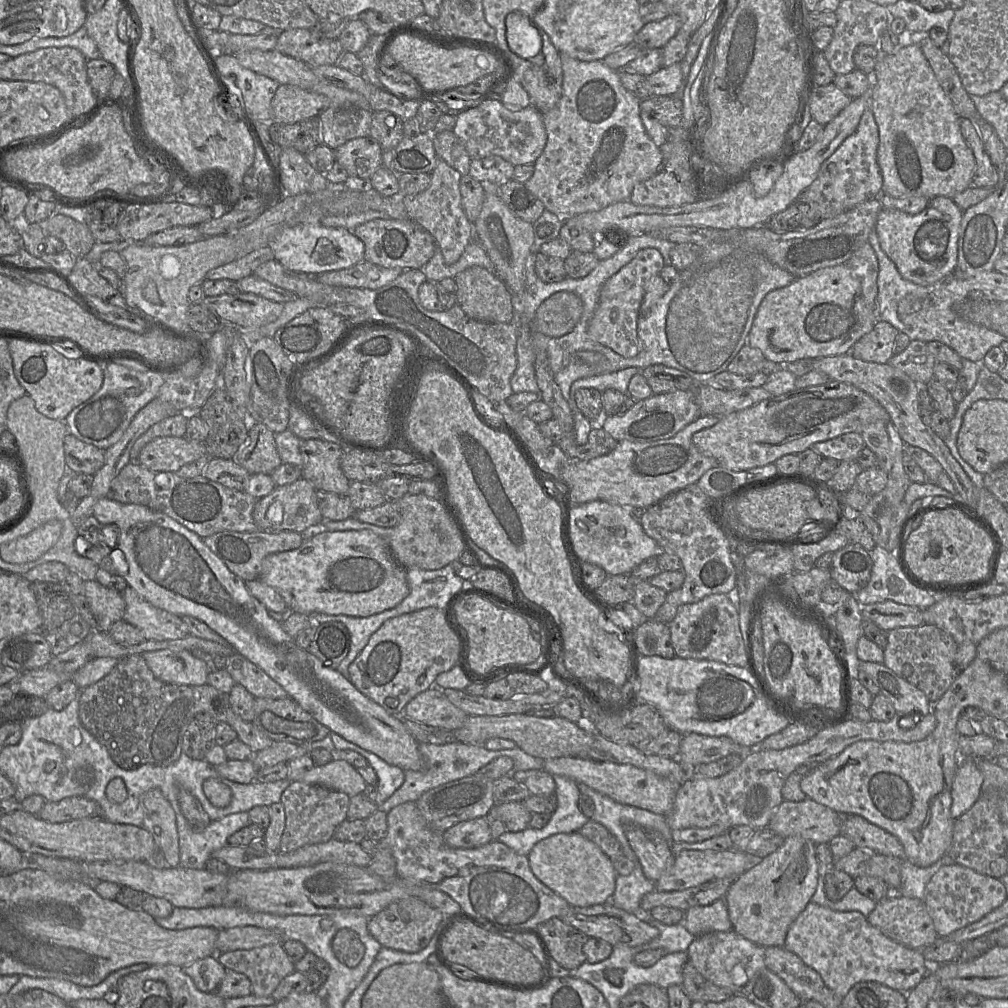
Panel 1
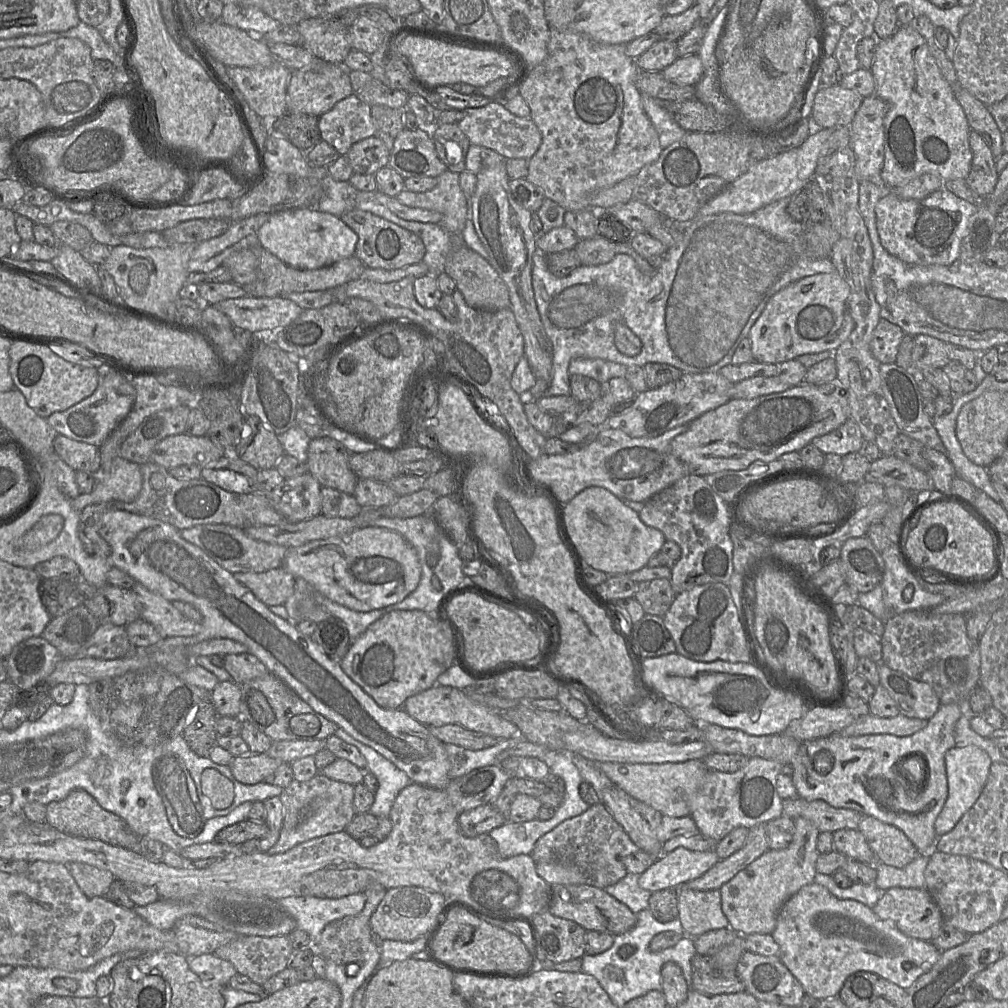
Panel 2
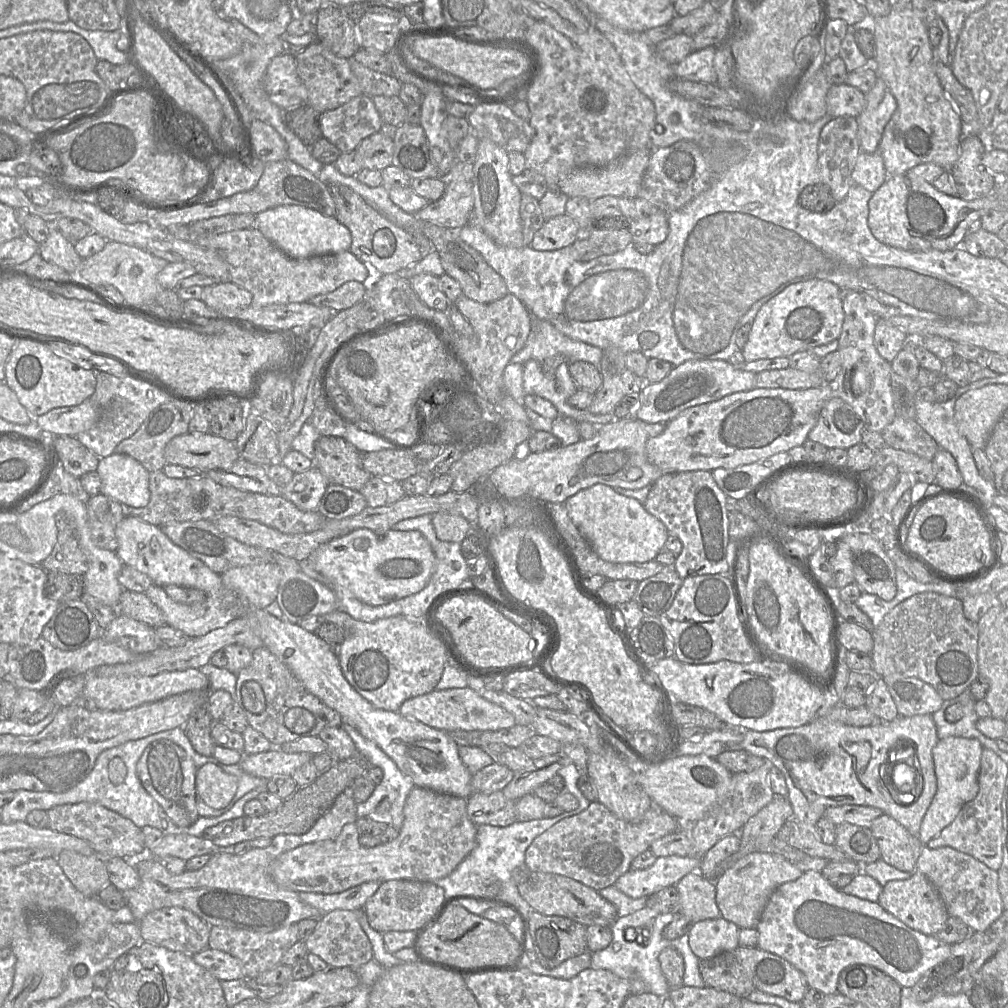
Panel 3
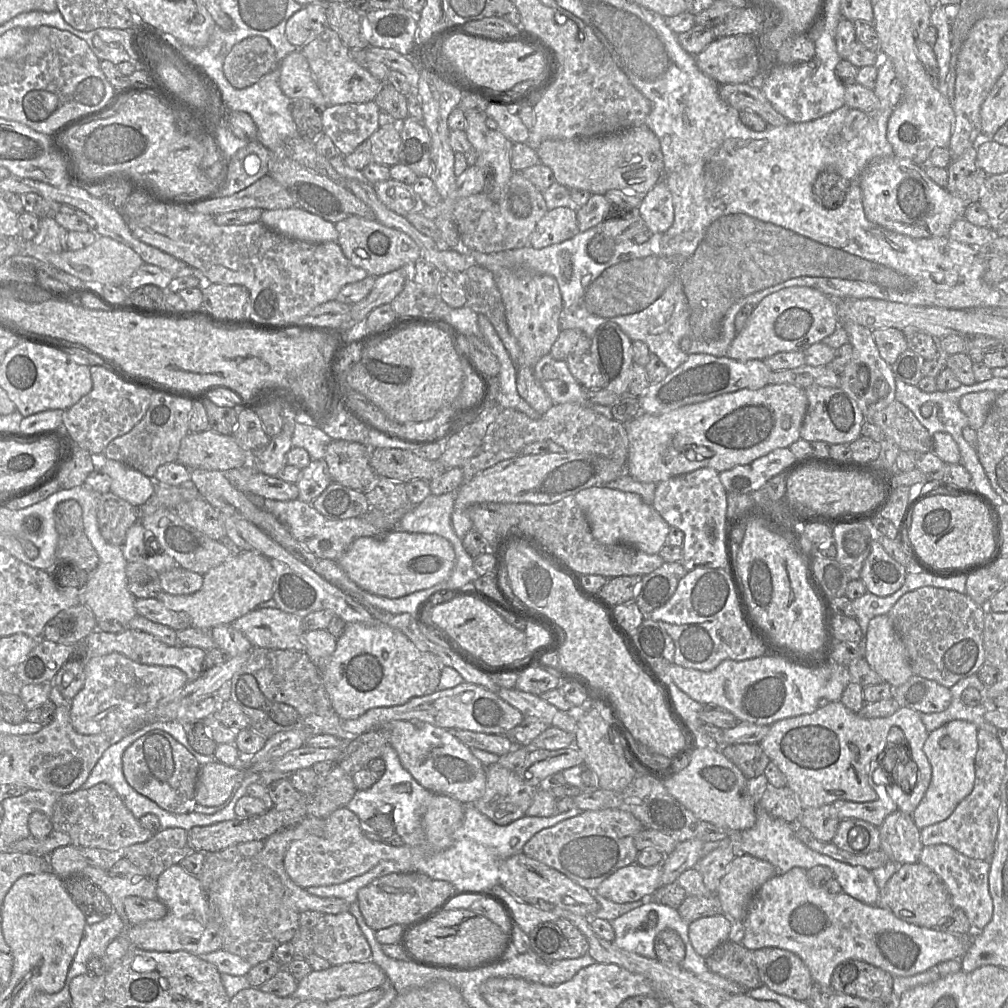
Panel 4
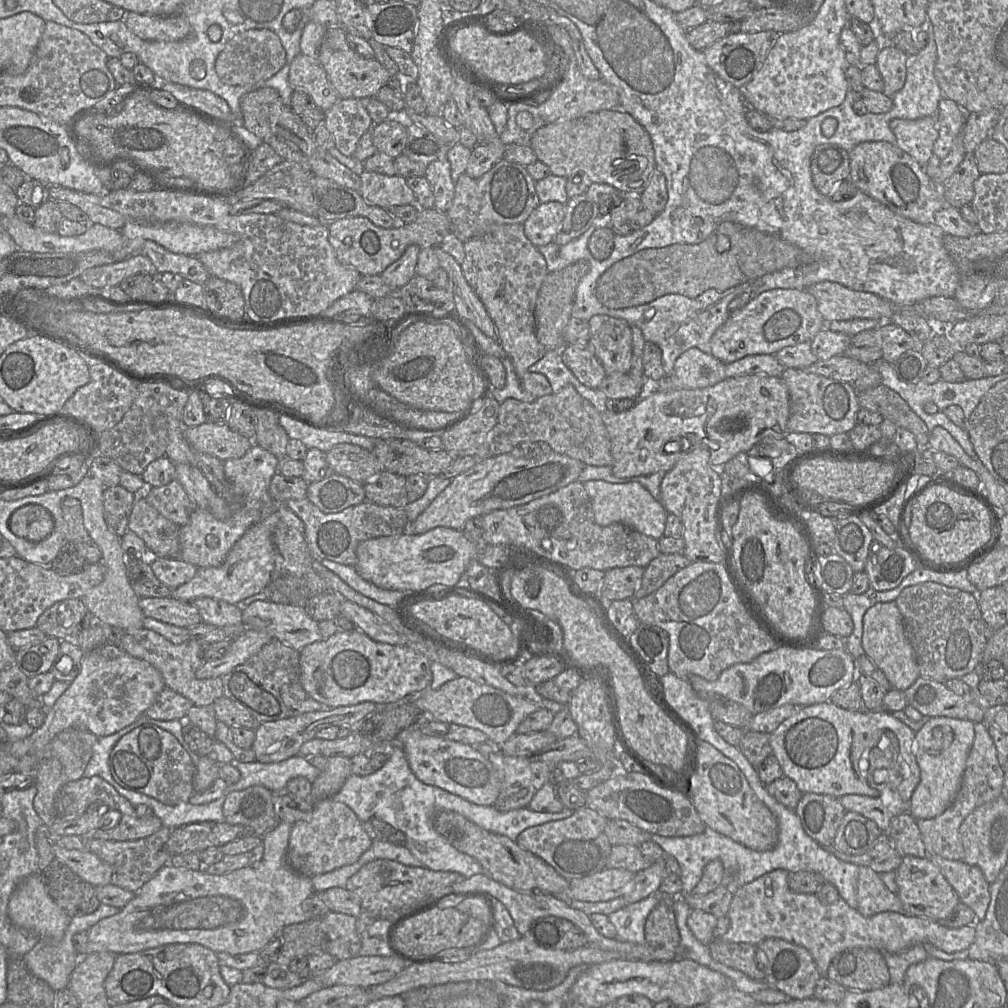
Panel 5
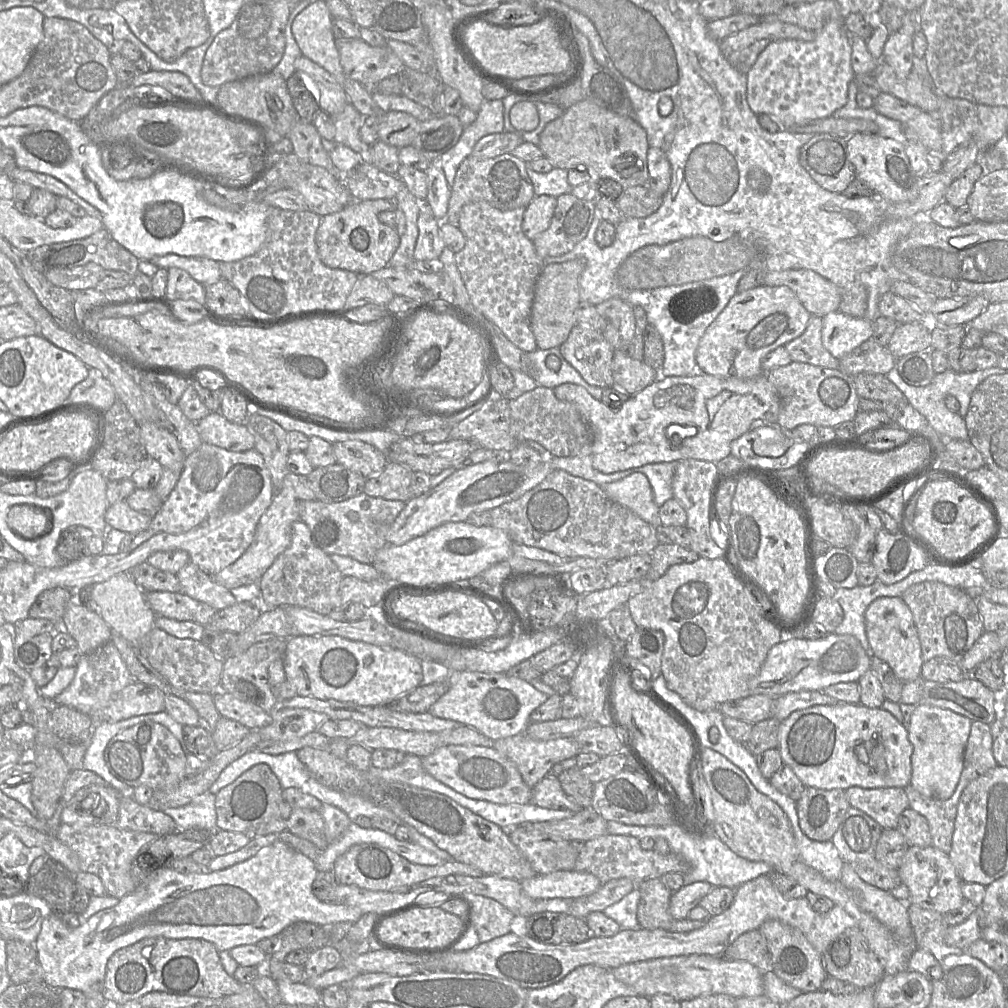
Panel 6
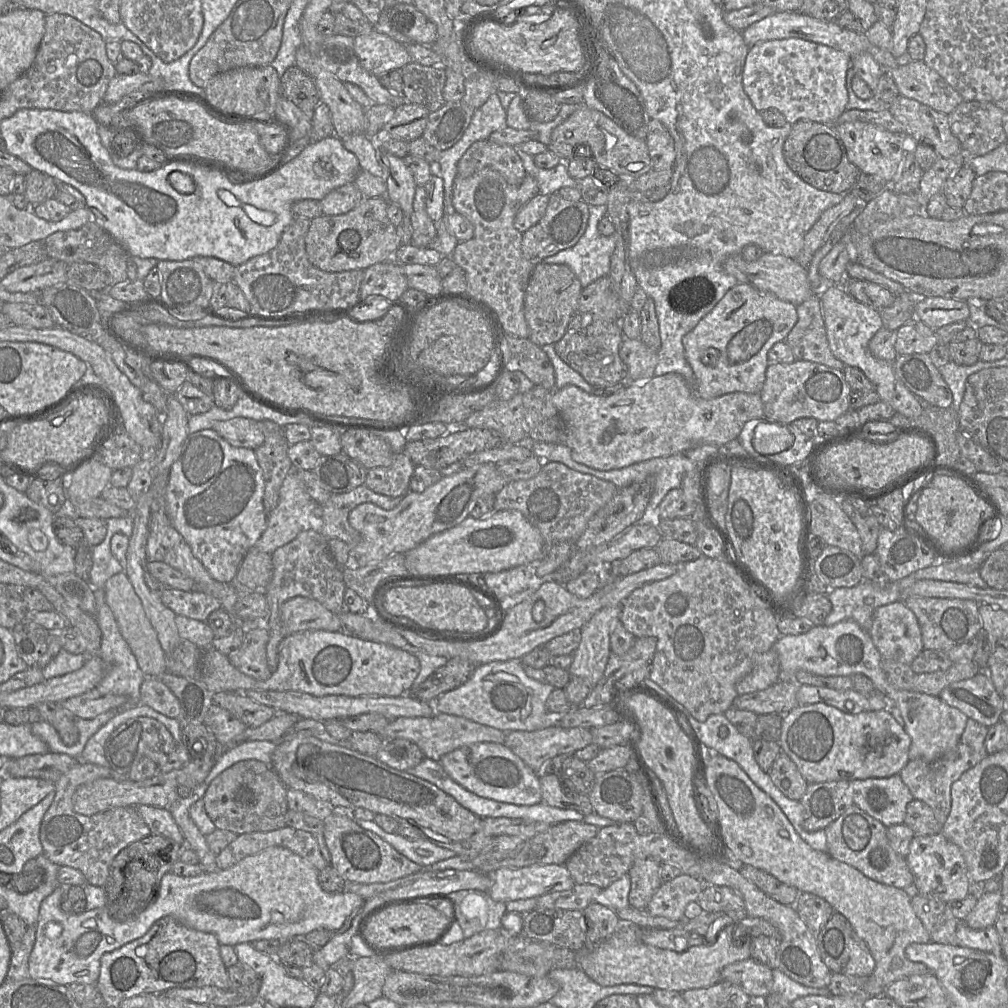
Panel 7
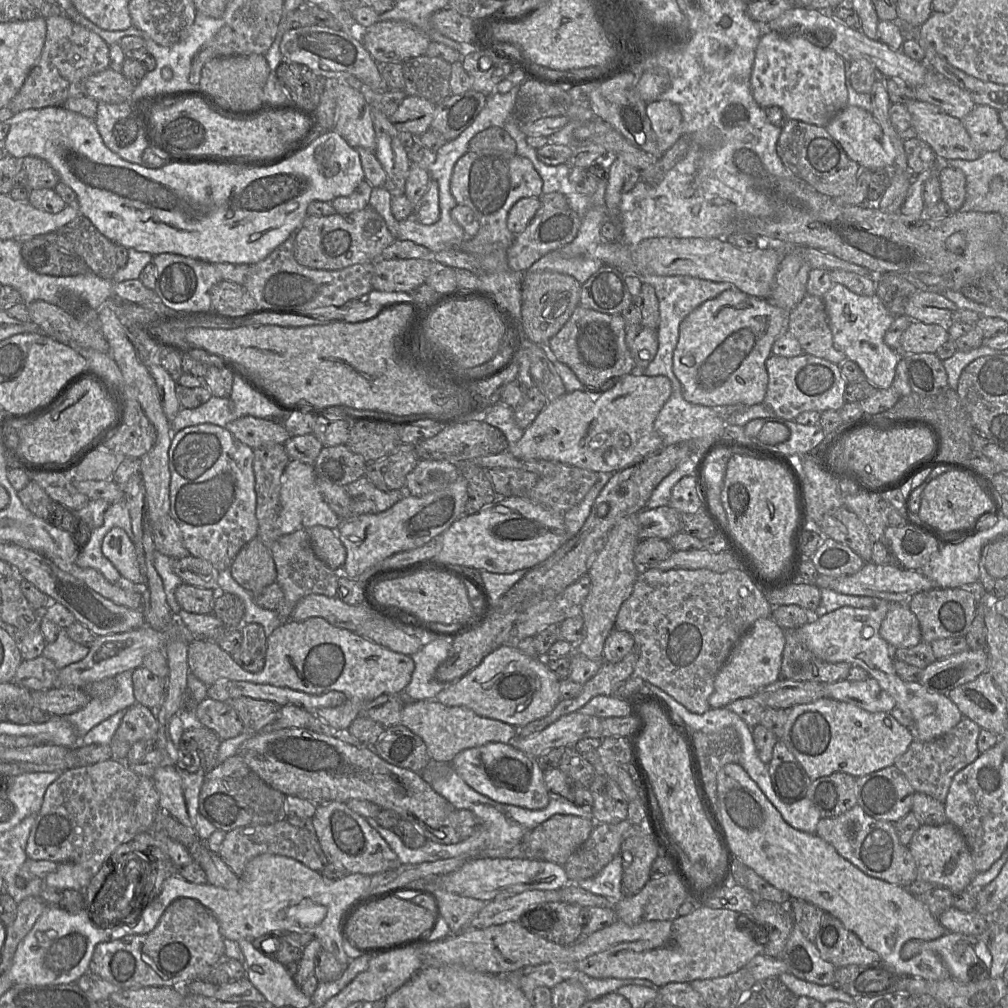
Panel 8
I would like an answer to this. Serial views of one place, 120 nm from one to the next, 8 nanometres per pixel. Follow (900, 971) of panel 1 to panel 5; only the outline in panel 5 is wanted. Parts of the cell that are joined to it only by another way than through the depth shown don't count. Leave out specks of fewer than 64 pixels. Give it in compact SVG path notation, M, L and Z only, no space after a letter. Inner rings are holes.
M777 869L734 889L727 913L730 927L718 939L756 946L769 938L783 939L806 948L822 977L827 976L836 954L848 948L866 947L882 953L899 953L919 944L931 943L939 950L954 953L966 952L974 941L974 924L947 928L940 922L892 911L865 917L842 898L823 904L815 894L791 891L787 882L789 874L787 870Z

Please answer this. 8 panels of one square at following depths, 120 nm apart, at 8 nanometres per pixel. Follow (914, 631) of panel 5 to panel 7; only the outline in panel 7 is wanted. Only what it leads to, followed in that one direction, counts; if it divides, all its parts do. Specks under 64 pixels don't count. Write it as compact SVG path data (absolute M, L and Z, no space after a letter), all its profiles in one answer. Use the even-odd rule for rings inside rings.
M911 596L902 601L918 620L924 649L947 652L951 648L969 641L982 631L979 604L973 600Z

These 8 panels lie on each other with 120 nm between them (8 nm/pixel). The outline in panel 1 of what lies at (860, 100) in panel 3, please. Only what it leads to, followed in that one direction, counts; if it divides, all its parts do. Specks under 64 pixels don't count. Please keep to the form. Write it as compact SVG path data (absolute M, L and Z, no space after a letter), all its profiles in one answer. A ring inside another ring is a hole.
M833 83L827 86L812 88L808 102L812 119L825 126L831 122L852 99L837 88Z

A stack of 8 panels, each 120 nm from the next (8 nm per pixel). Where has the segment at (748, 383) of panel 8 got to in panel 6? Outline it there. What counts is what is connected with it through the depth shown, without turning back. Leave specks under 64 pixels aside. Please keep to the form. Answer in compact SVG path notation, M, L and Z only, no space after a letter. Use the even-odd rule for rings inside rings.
M765 286L737 292L708 326L696 350L701 372L721 378L752 379L763 375L762 359L772 350L799 337L810 312L787 286Z

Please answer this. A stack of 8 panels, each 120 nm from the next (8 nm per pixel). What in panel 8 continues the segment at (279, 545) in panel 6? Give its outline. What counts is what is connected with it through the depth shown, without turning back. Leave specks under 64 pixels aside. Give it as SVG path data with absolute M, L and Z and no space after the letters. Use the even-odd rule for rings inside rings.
M291 460L287 464L280 478L280 504L279 529L282 535L297 530L306 530L313 526L323 526L336 529L343 521L327 505L316 486L316 475L313 465L298 460Z

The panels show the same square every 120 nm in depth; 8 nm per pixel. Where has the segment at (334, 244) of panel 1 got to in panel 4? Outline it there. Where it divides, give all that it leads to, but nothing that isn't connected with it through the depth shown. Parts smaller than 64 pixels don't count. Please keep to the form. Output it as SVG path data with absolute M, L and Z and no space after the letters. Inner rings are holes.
M299 207L263 210L260 222L290 238L309 242L337 242L335 223Z

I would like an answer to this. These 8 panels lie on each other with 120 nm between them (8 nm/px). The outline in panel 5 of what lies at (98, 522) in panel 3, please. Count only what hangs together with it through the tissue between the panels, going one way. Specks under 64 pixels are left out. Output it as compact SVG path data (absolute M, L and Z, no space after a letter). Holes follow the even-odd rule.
M117 485L103 494L103 515L111 531L122 537L128 530L128 520L135 503L135 494Z

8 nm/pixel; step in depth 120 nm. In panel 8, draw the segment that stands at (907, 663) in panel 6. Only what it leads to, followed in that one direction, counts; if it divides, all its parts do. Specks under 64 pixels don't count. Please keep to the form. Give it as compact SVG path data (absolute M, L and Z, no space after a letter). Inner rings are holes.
M907 603L890 604L879 633L891 649L910 648L922 640L919 621Z

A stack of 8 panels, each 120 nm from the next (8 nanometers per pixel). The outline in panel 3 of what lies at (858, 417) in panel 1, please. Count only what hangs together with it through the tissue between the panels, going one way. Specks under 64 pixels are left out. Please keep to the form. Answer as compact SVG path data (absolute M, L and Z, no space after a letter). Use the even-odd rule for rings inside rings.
M832 383L804 389L754 388L735 392L719 400L693 406L682 411L665 425L664 431L646 443L648 461L663 474L686 471L712 471L718 468L734 469L751 464L780 452L803 445L808 434L816 425L824 404L836 396Z

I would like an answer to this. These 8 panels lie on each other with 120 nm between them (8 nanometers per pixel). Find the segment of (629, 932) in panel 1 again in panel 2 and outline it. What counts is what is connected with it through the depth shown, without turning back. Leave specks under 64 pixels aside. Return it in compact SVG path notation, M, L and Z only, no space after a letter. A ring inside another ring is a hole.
M590 884L552 886L547 910L556 917L574 921L586 931L600 931L613 936L629 931L636 924L636 915L625 904L608 895L604 889Z

